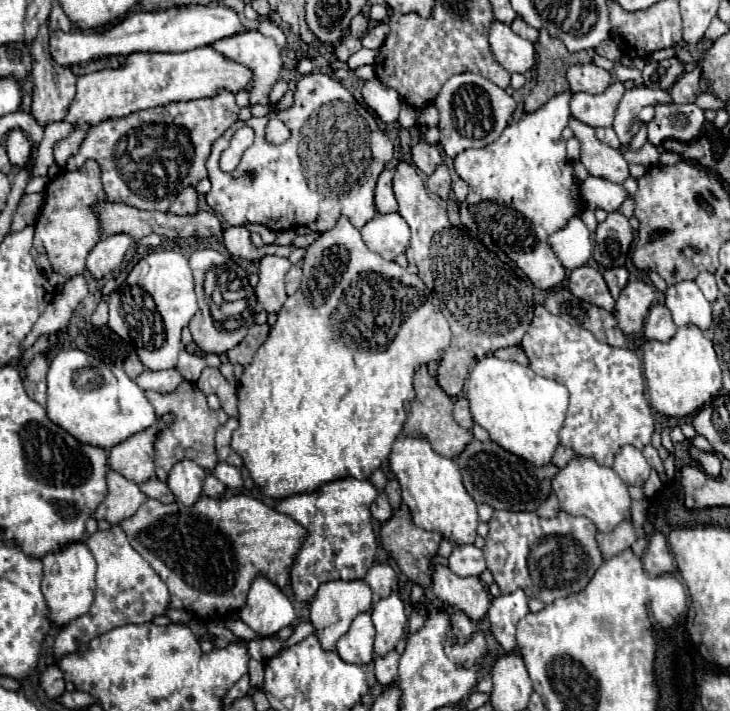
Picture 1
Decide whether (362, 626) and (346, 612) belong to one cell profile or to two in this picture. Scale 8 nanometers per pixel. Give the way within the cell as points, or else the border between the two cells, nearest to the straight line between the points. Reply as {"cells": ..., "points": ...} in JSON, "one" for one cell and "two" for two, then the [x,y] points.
{"cells":"two","points":[[335,650],[336,642],[348,632],[354,618],[362,612],[371,611]]}

